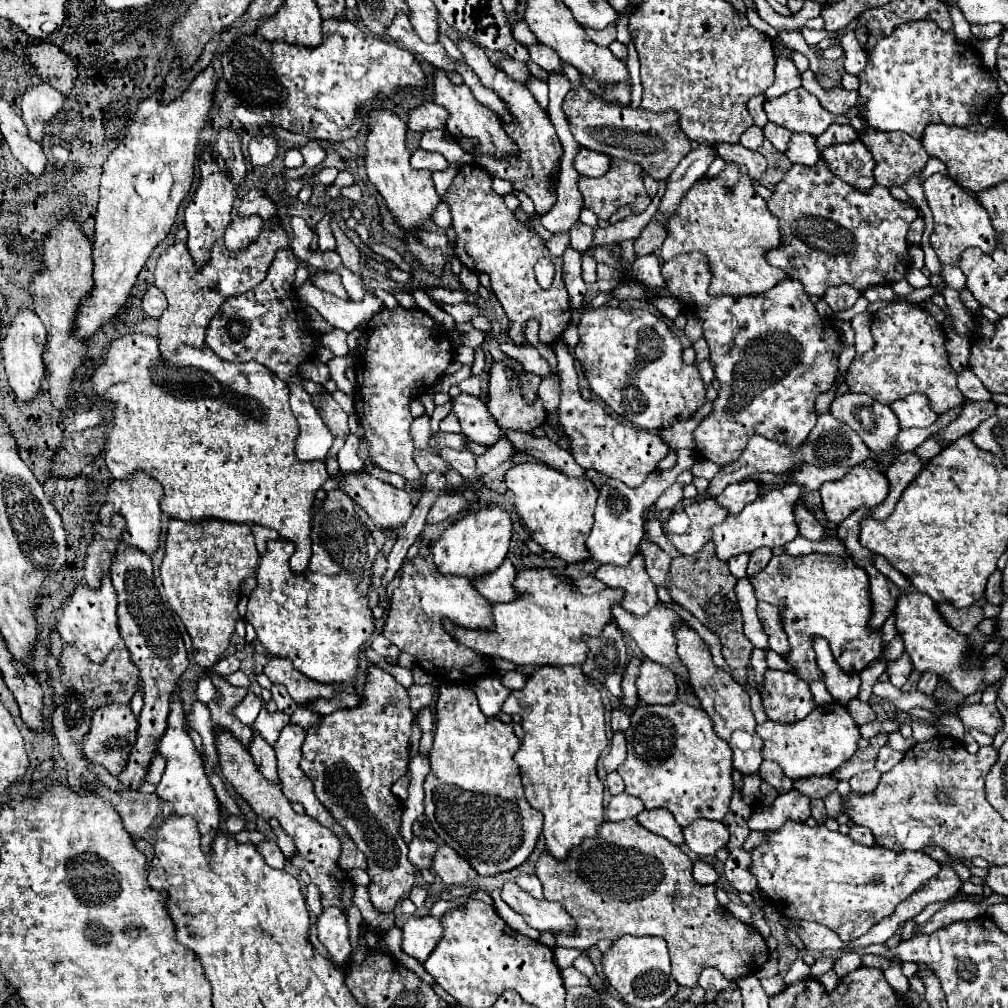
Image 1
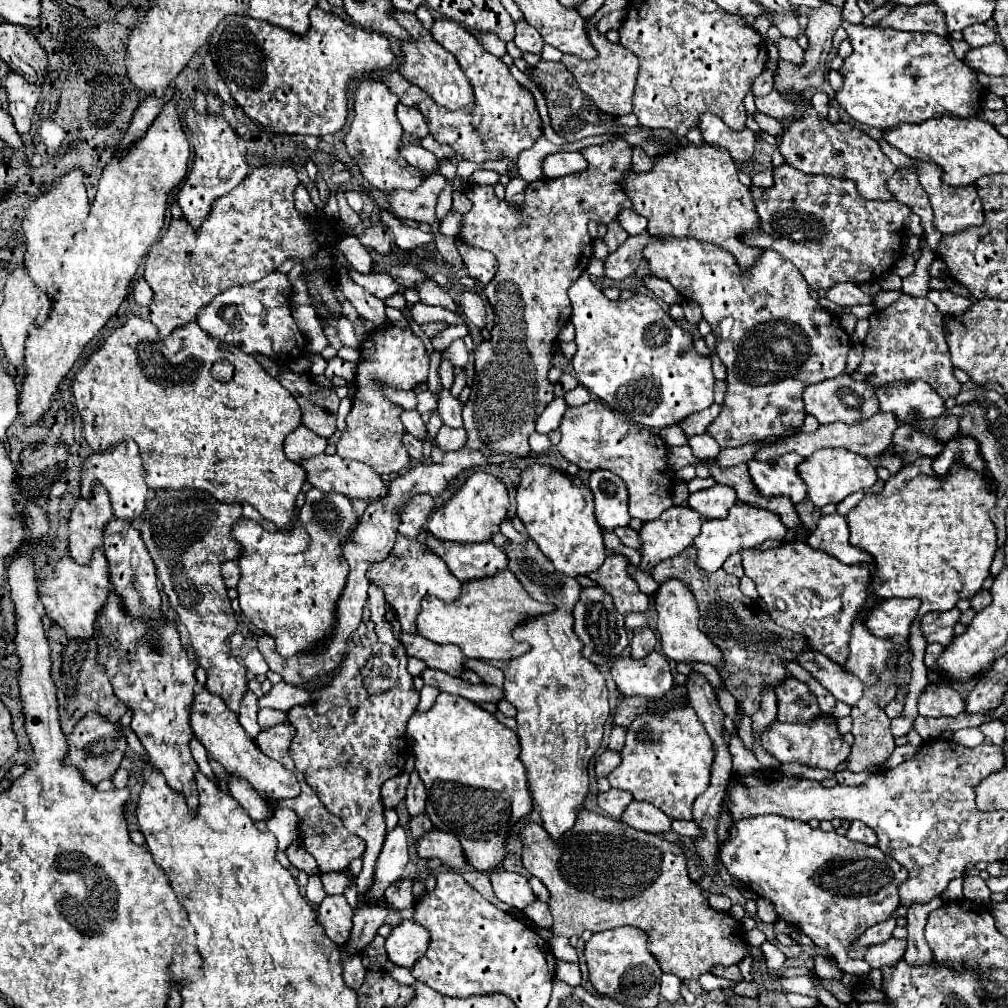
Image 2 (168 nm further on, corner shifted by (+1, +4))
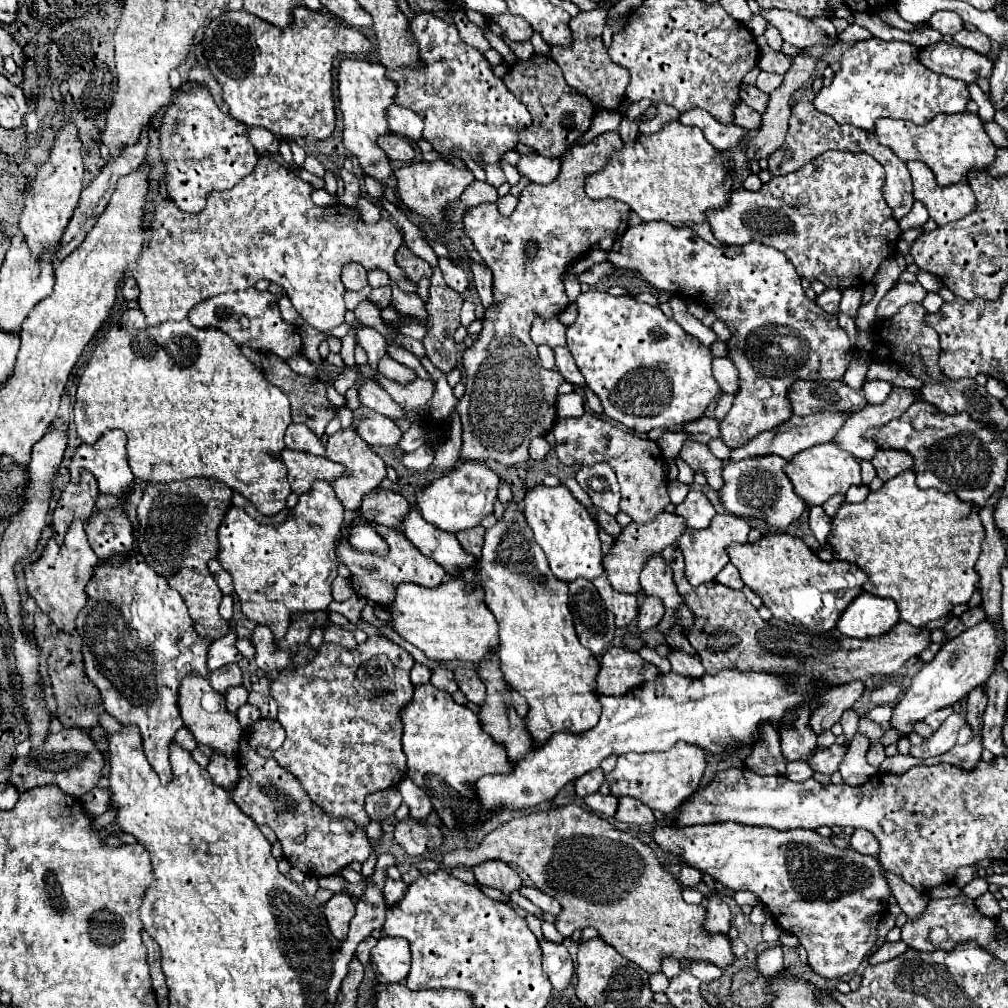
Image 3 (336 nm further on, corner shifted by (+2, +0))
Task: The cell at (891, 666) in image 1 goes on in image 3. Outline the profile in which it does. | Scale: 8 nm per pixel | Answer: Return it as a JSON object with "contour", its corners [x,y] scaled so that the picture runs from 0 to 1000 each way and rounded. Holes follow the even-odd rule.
{"contour":[[[880,699],[870,700],[866,702],[860,709],[864,715],[871,718],[879,718],[883,716],[886,703]]]}

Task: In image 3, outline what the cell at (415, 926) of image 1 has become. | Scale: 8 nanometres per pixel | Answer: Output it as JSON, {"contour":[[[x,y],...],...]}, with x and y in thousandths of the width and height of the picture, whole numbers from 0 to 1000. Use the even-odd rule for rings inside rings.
{"contour":[[[379,930],[367,945],[369,961],[377,975],[401,973],[407,963],[407,936],[395,930]]]}

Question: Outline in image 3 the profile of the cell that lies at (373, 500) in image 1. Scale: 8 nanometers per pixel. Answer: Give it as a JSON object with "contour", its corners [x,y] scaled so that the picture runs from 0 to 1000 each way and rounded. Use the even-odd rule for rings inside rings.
{"contour":[[[282,445],[280,447],[280,457],[286,463],[288,483],[296,491],[306,489],[308,483],[317,475],[325,477],[325,479],[331,479],[331,475],[343,471],[343,463],[339,463],[339,459],[331,459],[323,453],[304,451],[300,447]]]}

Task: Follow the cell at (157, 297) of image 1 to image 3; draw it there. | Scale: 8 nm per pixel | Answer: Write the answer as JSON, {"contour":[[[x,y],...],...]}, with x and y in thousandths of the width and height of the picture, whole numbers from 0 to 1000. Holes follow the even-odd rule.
{"contour":[[[127,275],[127,277],[123,279],[123,283],[121,283],[121,293],[123,293],[127,299],[135,299],[135,297],[137,297],[137,281],[135,281],[135,277]]]}

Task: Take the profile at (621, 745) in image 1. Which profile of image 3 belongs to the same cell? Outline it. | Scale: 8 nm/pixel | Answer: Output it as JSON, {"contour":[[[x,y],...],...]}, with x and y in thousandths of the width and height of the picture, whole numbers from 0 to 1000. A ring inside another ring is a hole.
{"contour":[[[593,761],[593,765],[583,765],[581,769],[577,769],[577,773],[571,775],[571,787],[575,791],[581,791],[585,787],[591,787],[593,781],[599,775],[599,765]]]}

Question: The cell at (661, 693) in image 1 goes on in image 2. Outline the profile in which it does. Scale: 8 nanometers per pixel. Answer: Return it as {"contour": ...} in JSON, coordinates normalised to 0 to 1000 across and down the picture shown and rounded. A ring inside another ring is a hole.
{"contour":[[[652,646],[644,648],[638,654],[612,652],[604,668],[610,676],[610,682],[618,689],[654,691],[662,689],[662,686],[668,682],[664,654]]]}

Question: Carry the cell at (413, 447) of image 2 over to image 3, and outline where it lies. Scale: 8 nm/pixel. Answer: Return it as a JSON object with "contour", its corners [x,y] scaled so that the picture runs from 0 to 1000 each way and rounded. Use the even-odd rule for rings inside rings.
{"contour":[[[357,404],[351,408],[351,420],[353,420],[355,432],[371,443],[375,441],[395,443],[399,436],[399,428],[391,418],[381,416],[379,412],[365,408],[363,404]]]}

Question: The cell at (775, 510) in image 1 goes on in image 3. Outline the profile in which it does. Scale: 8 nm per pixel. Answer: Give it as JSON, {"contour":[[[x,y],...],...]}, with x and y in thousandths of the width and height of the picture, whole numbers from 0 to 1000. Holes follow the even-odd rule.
{"contour":[[[714,509],[708,513],[706,521],[700,525],[683,525],[675,535],[673,535],[673,543],[677,545],[679,551],[679,559],[681,559],[681,574],[685,576],[685,580],[696,580],[702,576],[708,576],[712,566],[724,557],[720,543],[724,543],[726,539],[742,539],[742,529],[744,529],[744,519],[734,513],[734,511],[724,511],[724,509]]]}

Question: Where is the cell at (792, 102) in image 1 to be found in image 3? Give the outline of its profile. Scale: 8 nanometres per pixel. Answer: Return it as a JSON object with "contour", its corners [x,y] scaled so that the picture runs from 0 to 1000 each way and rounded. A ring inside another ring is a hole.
{"contour":[[[734,84],[734,96],[740,104],[744,104],[748,110],[758,112],[760,104],[762,104],[762,96],[760,92],[752,90],[752,86],[744,86],[744,84]]]}

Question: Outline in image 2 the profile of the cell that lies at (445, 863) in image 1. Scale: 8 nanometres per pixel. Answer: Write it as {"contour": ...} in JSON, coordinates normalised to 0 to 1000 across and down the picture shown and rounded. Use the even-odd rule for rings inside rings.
{"contour":[[[428,822],[418,832],[412,834],[412,840],[414,840],[416,850],[420,850],[420,852],[436,850],[449,864],[455,864],[455,862],[459,862],[463,858],[463,854],[459,850],[457,836],[447,826],[441,826],[441,824],[436,824],[436,822]]]}

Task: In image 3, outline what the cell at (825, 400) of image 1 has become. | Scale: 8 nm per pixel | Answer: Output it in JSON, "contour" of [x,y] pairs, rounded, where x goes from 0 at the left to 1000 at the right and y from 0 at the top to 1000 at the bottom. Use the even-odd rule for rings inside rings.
{"contour":[[[815,408],[815,410],[808,410],[808,412],[800,412],[800,414],[790,414],[786,412],[780,420],[772,422],[766,428],[758,428],[752,434],[748,434],[744,439],[740,439],[738,443],[732,443],[724,449],[724,455],[732,457],[732,455],[744,455],[744,453],[758,453],[758,451],[774,451],[778,455],[786,455],[788,449],[794,449],[802,443],[808,443],[812,439],[821,439],[827,436],[829,428],[837,422],[837,418],[841,416],[841,412],[833,412],[833,410],[823,410],[823,408]]]}

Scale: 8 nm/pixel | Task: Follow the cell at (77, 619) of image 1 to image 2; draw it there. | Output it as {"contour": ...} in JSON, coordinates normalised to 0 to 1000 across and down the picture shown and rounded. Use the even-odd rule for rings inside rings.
{"contour":[[[96,543],[92,547],[92,553],[88,559],[78,561],[72,557],[70,551],[63,551],[55,563],[53,563],[53,570],[45,572],[39,576],[39,596],[45,602],[45,608],[59,620],[64,624],[64,628],[68,632],[92,632],[92,618],[94,618],[94,610],[98,606],[98,602],[102,602],[106,588],[110,584],[110,576],[108,576],[108,563],[106,563],[106,555],[102,551],[102,545]]]}

